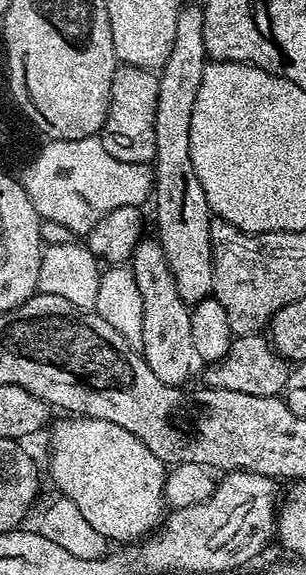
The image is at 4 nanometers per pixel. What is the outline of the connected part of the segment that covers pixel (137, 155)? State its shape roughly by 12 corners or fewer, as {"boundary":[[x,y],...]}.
{"boundary":[[119,65],[100,131],[117,160],[153,163],[158,74]]}

